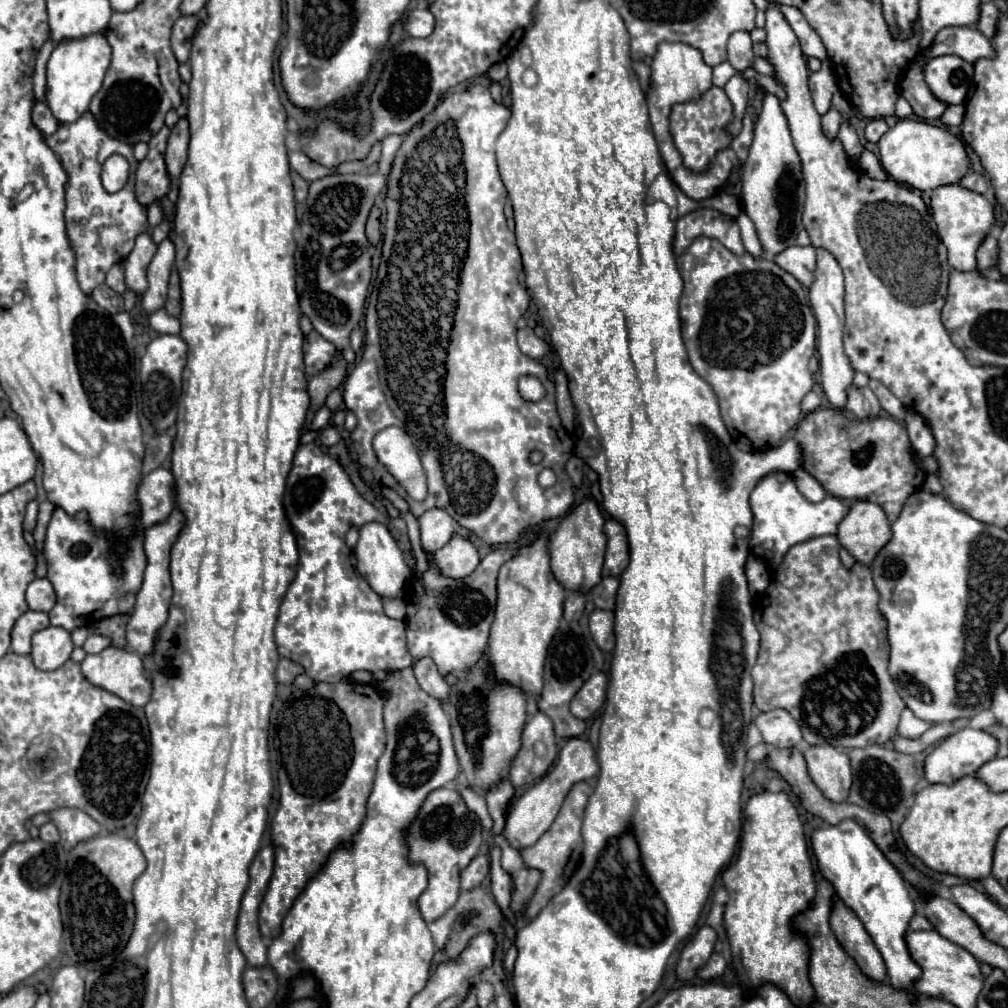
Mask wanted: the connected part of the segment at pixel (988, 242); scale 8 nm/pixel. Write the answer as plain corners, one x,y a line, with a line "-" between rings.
986,234
986,238
982,240
978,252
976,252
976,262
978,268
996,268
998,262
998,242
994,234

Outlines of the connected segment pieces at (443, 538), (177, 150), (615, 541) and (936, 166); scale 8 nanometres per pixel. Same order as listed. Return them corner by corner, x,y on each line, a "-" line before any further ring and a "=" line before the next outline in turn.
440,508
428,510
418,518
420,524
420,542
426,552
436,552
442,548
454,534
456,522
=
180,118
180,122
172,128
172,134
168,138
168,148
166,148
166,168
168,168
168,176
172,182
178,180
186,158
188,158
188,140
190,140
190,132
188,132
188,120
=
606,520
604,524
604,534
608,538
606,546
606,556
604,556
604,570
602,576
620,576
624,568
628,566
628,540
624,526
616,520
=
900,120
882,136
882,140
878,140
878,150
880,162
888,176
898,184
906,184
916,190
956,184
970,170
970,160
962,142
948,130
922,120

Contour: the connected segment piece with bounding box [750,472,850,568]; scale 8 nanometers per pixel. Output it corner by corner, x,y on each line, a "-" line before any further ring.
774,472
774,474
764,476
752,490
750,506
754,512
754,526
752,526
752,534
750,534
750,552
758,558
764,558
770,564
770,568
778,568
778,564
782,564
780,556
786,556
786,552
794,544
812,540
816,536
836,534
838,524
844,520
844,516
850,510
848,504
836,496
826,496
818,504
806,500
798,492
792,476
786,472

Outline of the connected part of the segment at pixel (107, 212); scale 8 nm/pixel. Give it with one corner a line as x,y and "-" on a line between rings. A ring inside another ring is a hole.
84,112
72,124
60,124
58,130
50,136
44,136
46,144
54,154
60,156
62,168
68,174
66,182
66,236
70,240
70,248
76,256
76,278
88,296
100,284
104,284
106,272
114,266
114,262
122,262
130,250
134,248
134,240
138,234
146,232
146,206
136,200
134,192
134,172
138,168
138,160
132,154
132,146
120,140
110,138
94,120
90,112
-
120,154
130,162
130,180
126,186
110,194
102,188
100,170
108,156

